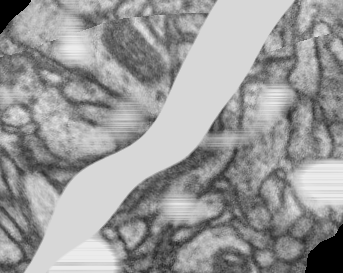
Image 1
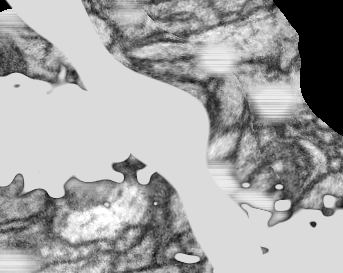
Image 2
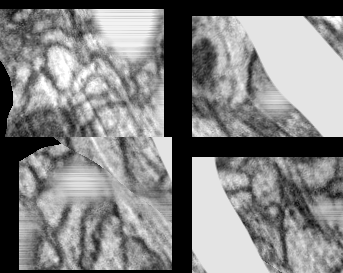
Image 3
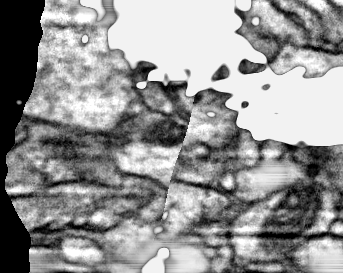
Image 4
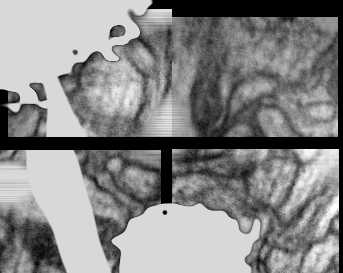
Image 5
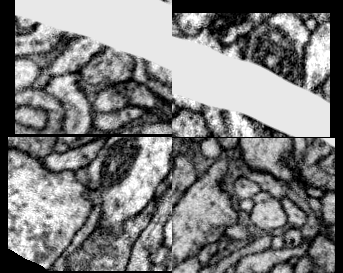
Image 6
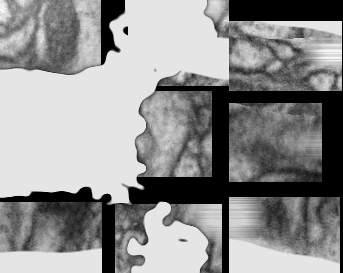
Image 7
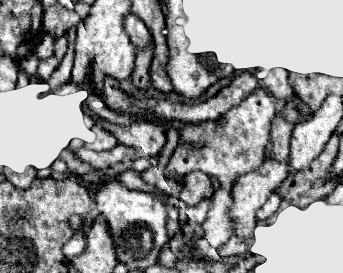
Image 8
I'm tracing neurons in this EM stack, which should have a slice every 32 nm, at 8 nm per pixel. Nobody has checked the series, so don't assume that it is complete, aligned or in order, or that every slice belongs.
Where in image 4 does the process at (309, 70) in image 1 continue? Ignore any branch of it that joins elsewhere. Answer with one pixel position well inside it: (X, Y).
(257, 9)

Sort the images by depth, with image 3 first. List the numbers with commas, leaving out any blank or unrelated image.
3, 4, 2, 6, 5, 7, 8, 1

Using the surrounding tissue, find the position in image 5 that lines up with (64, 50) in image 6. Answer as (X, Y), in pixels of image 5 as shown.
(322, 179)

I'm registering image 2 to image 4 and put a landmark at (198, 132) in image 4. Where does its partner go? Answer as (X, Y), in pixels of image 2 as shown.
(127, 218)

